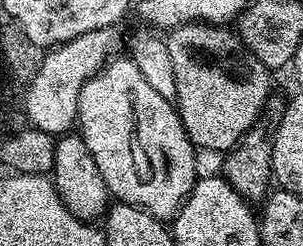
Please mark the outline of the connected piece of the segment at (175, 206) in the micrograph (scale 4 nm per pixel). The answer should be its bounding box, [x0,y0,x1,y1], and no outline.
[76,56,199,220]

